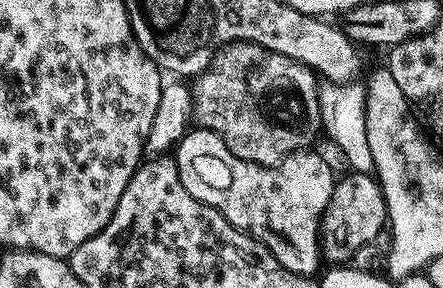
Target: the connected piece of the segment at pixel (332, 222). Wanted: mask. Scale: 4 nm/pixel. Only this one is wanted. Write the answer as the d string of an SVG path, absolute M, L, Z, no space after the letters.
M347 173L336 182L329 205L319 222L319 250L328 264L343 265L365 244L372 244L378 230L387 223L387 206L379 181L371 173Z

